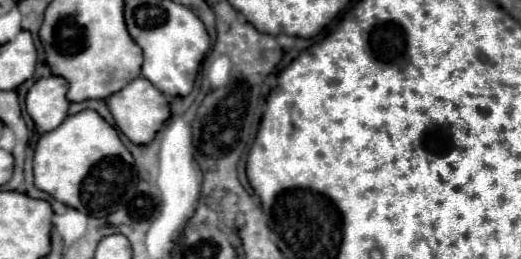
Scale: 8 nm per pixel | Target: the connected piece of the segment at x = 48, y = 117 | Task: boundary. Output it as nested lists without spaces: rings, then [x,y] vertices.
[[[62,77],[38,79],[26,95],[26,111],[40,133],[54,131],[68,115],[70,101],[66,99],[66,81]]]

